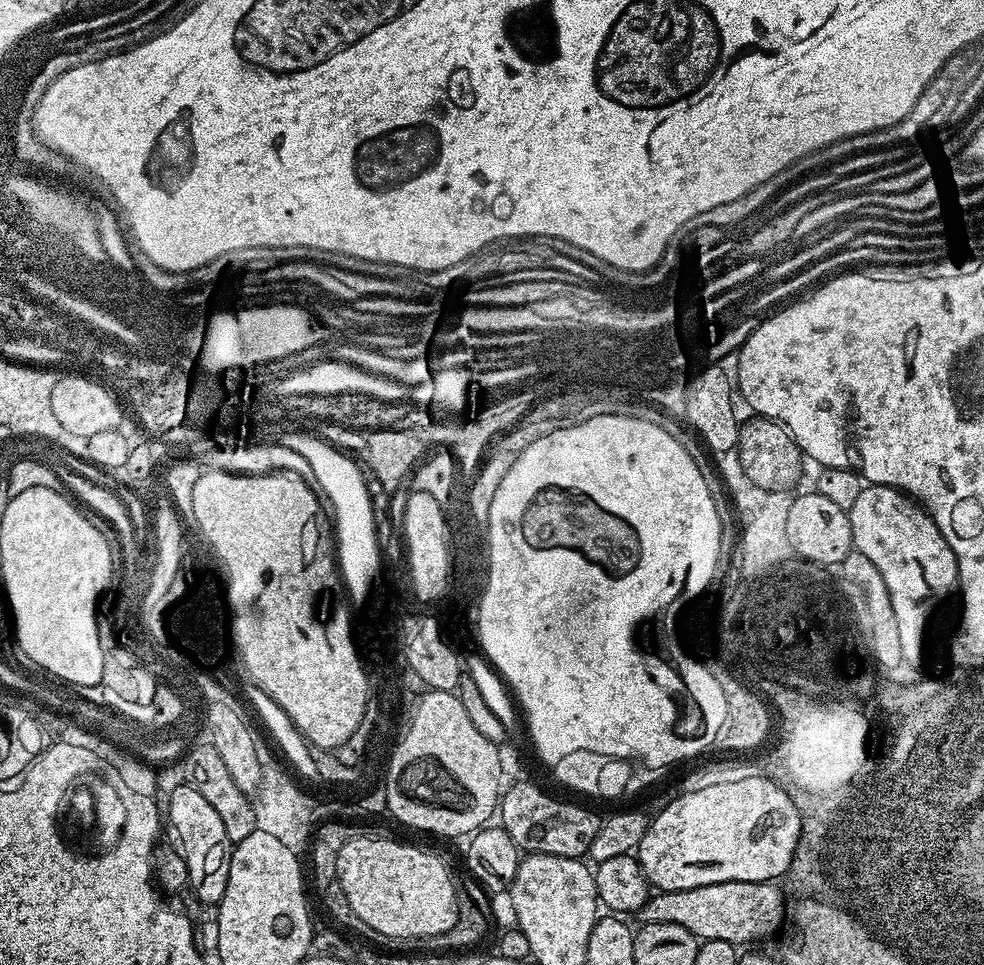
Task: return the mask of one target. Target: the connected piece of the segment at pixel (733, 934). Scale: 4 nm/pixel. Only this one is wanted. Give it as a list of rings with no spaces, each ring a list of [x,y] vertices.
[[[718,882],[710,886],[698,886],[694,890],[657,891],[638,909],[639,923],[661,924],[670,922],[690,930],[696,939],[721,940],[737,946],[748,946],[751,940],[772,936],[784,920],[786,896],[776,882]]]

